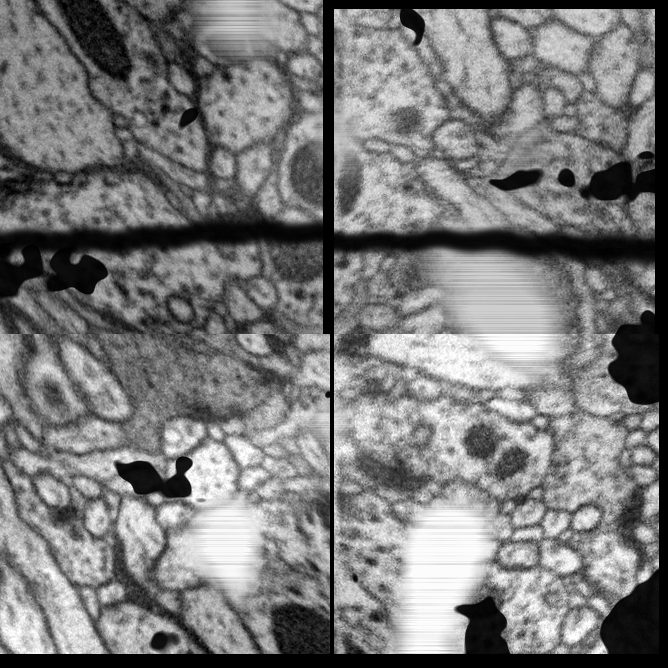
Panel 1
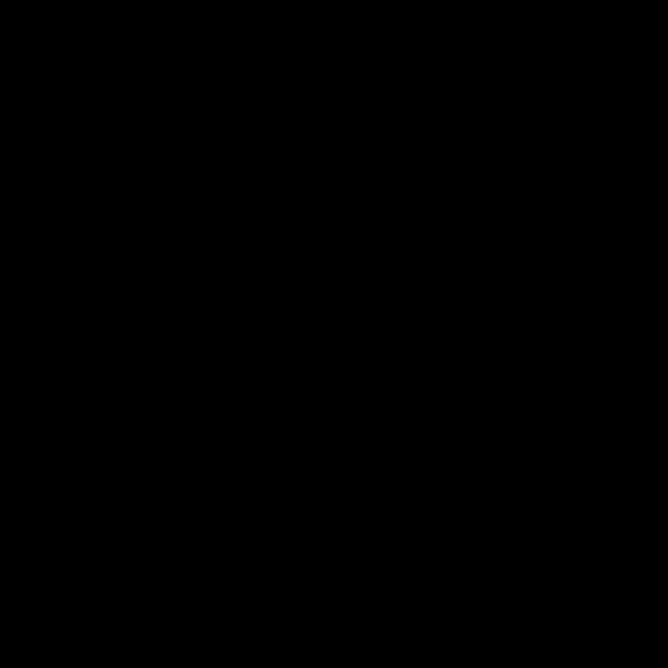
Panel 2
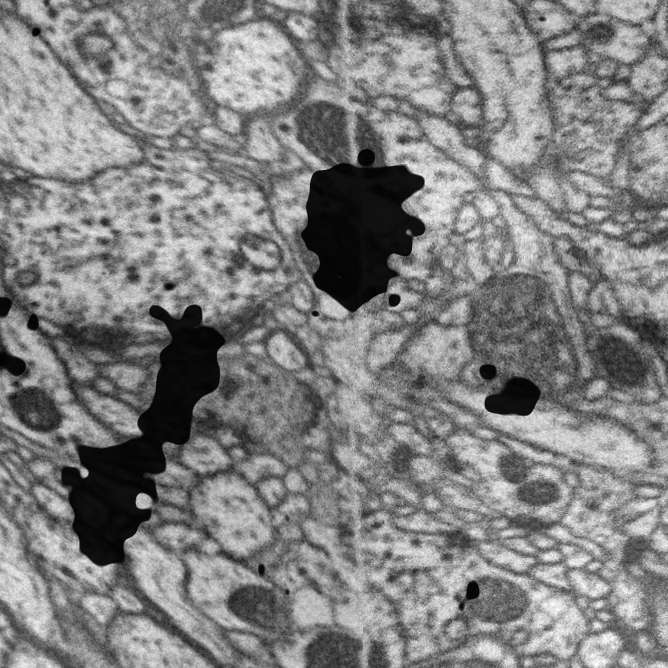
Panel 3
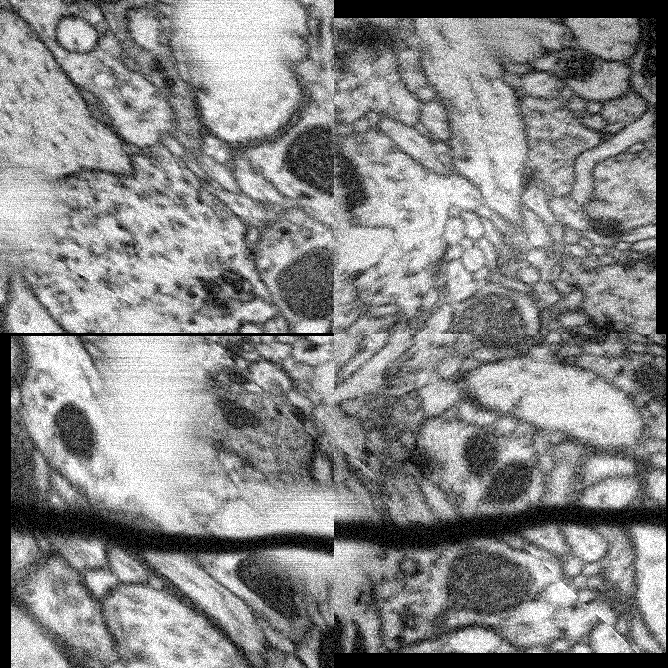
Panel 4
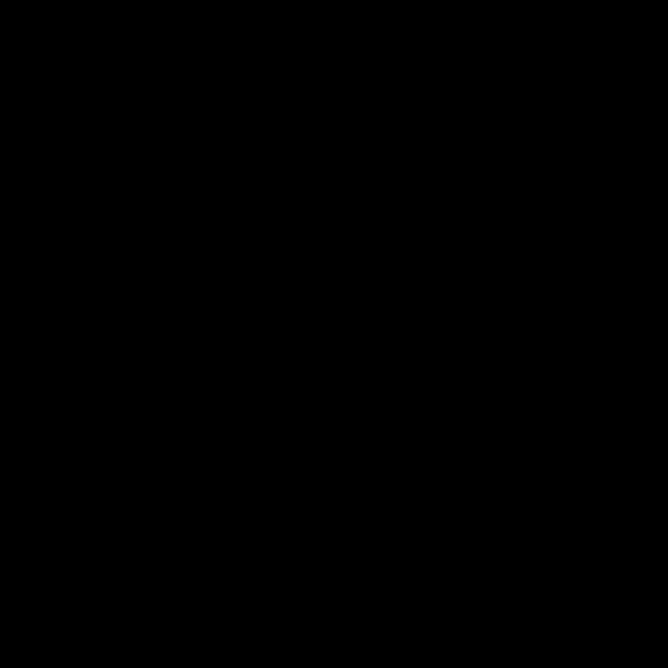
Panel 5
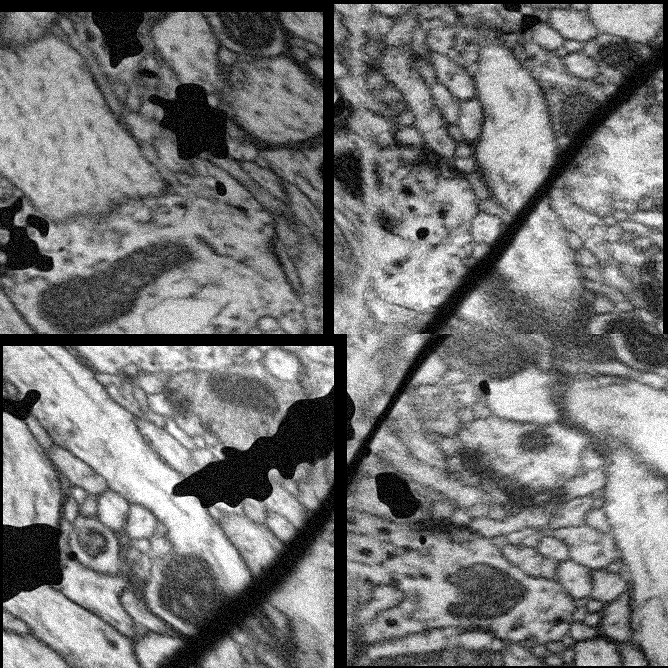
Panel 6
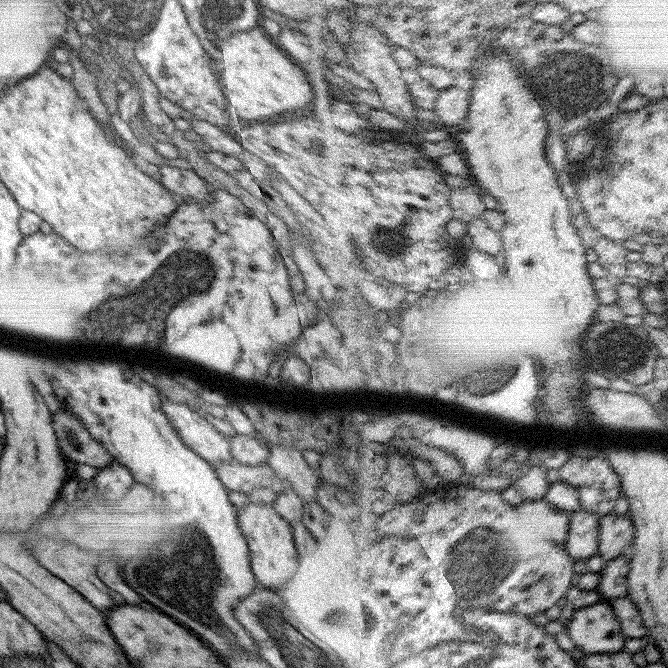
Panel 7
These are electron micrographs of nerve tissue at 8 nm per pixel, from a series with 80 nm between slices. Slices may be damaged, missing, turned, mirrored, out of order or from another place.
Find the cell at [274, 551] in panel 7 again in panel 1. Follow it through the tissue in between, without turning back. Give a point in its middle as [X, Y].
[205, 476]

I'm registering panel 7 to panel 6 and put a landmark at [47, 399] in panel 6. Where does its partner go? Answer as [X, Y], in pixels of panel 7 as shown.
[65, 376]

